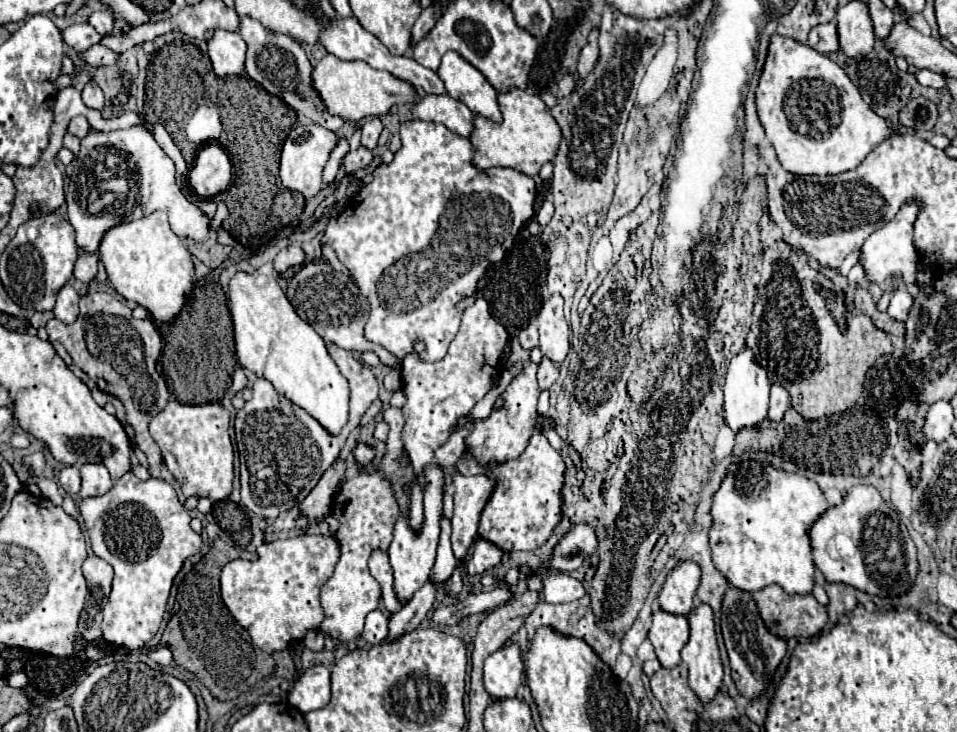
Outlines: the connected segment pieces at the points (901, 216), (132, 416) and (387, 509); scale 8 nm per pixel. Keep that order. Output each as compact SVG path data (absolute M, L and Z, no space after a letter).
M908 201L906 205L902 205L902 209L896 213L896 217L892 221L888 221L882 229L876 229L866 243L862 245L862 255L860 255L860 265L864 267L864 273L868 279L882 283L888 275L892 273L902 273L906 277L906 281L914 281L916 279L916 263L918 263L918 251L914 249L912 243L912 233L914 233L914 221L918 217L918 213L922 211L922 203L920 201Z
M94 291L94 293L86 293L86 295L80 297L80 315L78 315L78 319L74 323L66 325L66 323L62 323L58 319L52 319L52 321L48 321L46 331L50 335L50 341L60 341L66 347L66 351L70 353L74 365L80 367L98 385L100 391L110 393L110 395L118 397L124 403L126 419L136 431L136 443L144 451L144 455L148 457L150 475L152 477L160 477L162 455L160 455L160 447L156 445L156 441L148 433L148 423L166 405L166 401L170 399L170 393L166 389L166 381L156 371L156 361L158 361L160 349L162 349L162 339L160 339L160 333L158 333L156 325L152 323L152 319L138 321L138 319L132 317L132 309L126 307L122 301L118 301L110 293Z
M388 407L384 411L384 421L388 423L390 431L386 439L386 453L378 461L376 471L360 473L358 477L346 479L332 505L332 517L336 517L340 523L334 533L334 539L340 545L340 559L336 563L334 575L326 581L320 593L320 601L326 613L326 619L322 621L320 631L342 643L356 639L364 629L366 615L378 607L380 585L368 571L368 559L374 549L388 549L390 545L392 527L400 515L396 491L402 489L410 473L408 471L410 457L406 453L406 447L402 445L404 417L400 409Z

